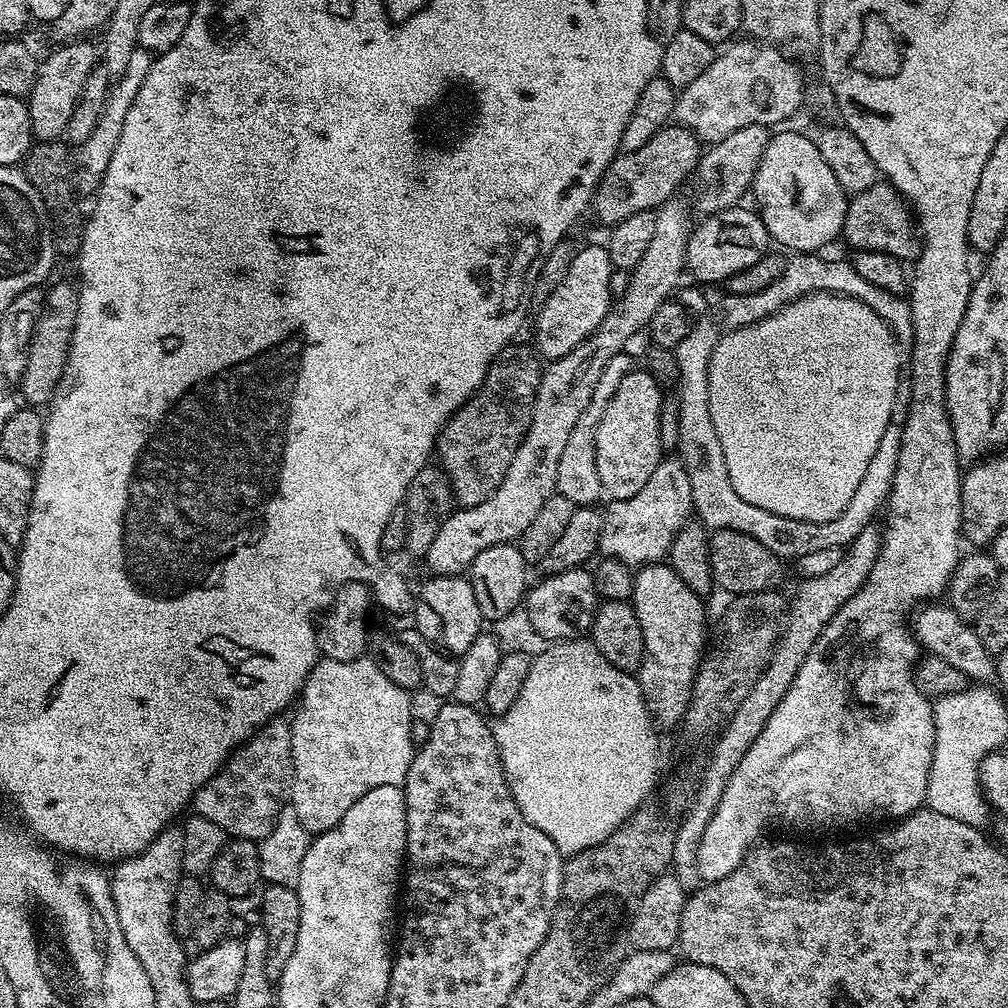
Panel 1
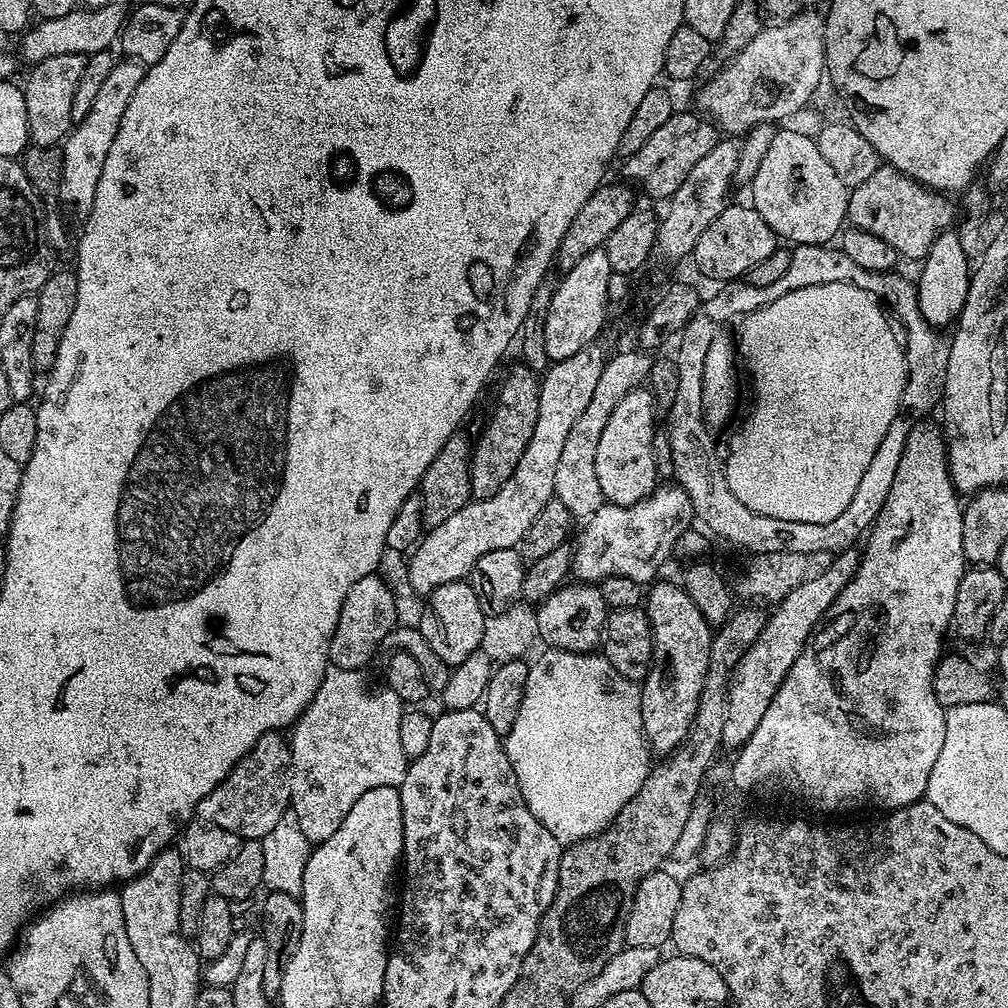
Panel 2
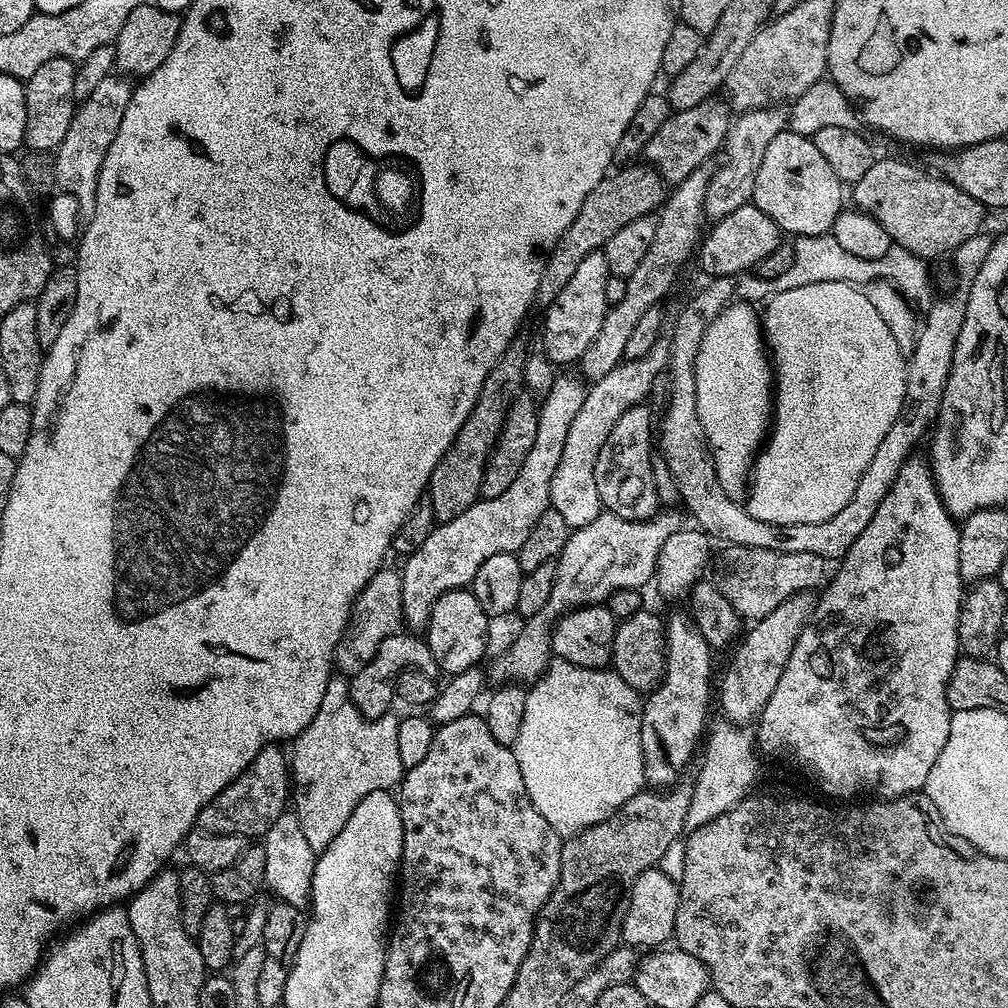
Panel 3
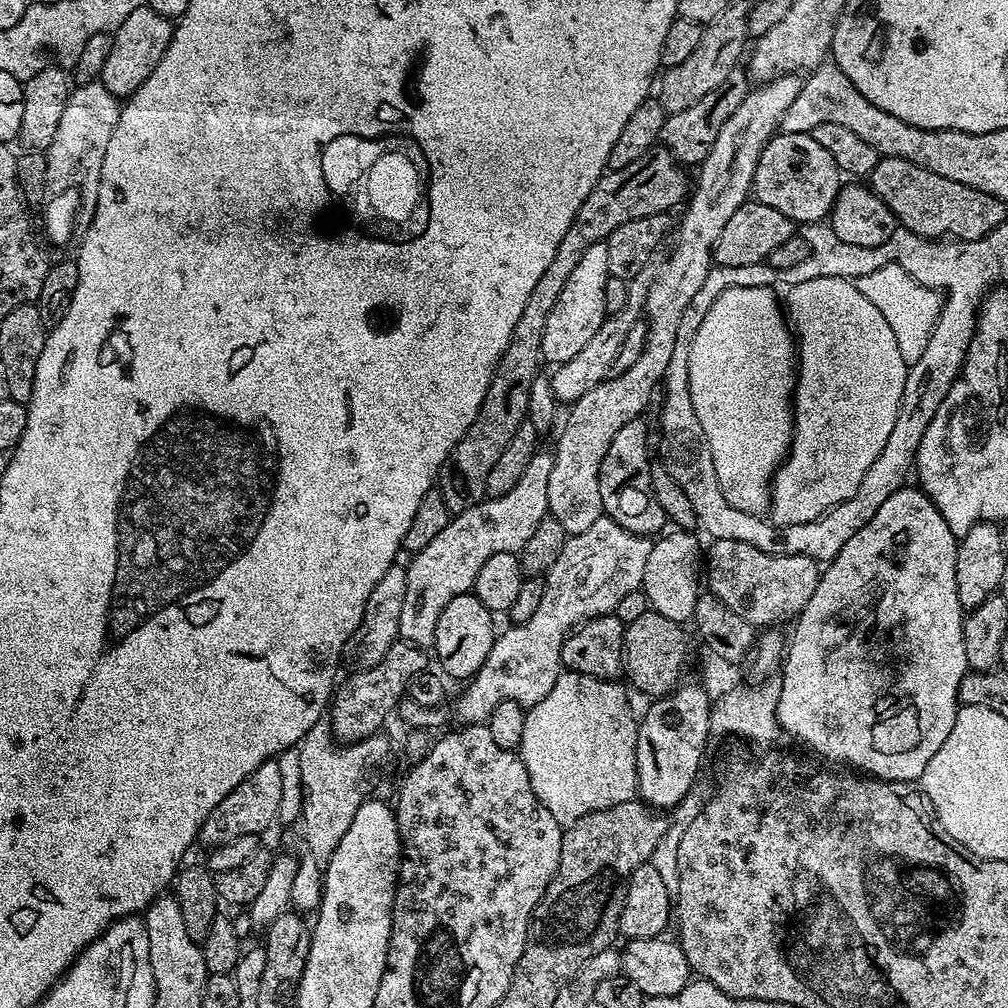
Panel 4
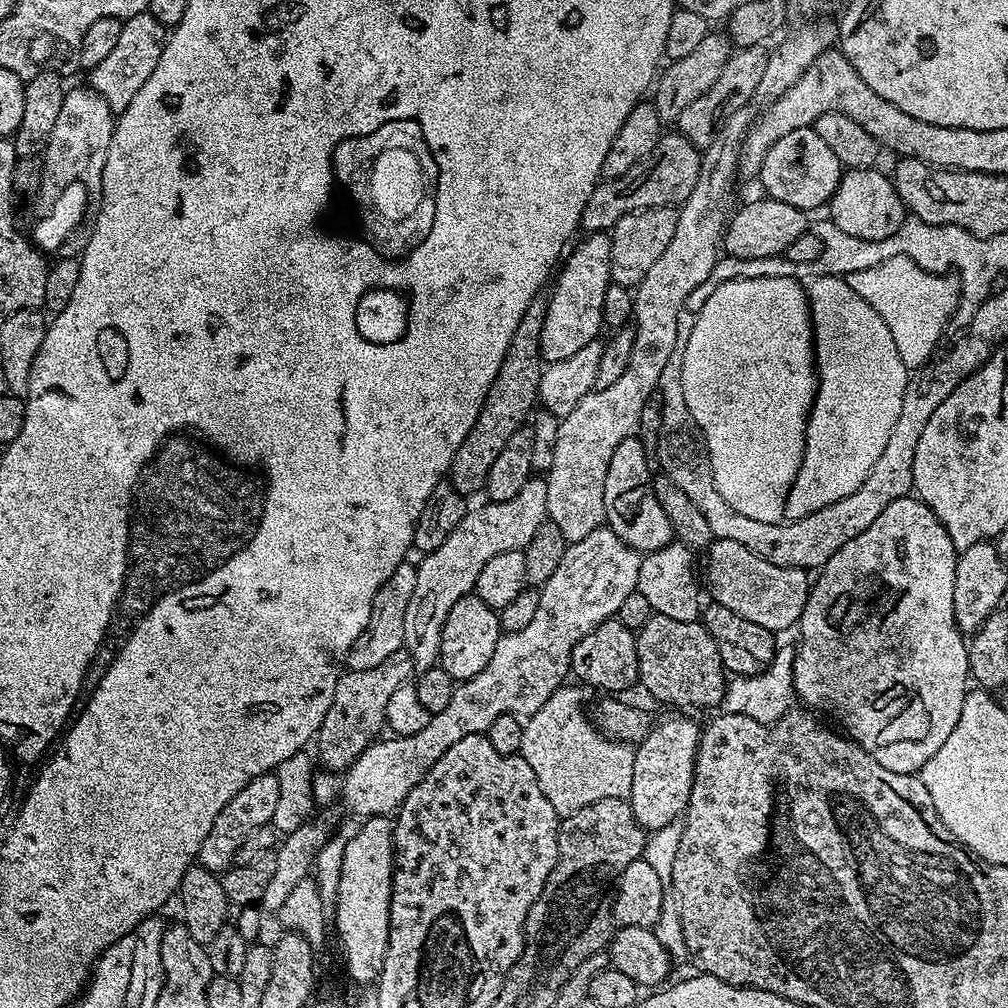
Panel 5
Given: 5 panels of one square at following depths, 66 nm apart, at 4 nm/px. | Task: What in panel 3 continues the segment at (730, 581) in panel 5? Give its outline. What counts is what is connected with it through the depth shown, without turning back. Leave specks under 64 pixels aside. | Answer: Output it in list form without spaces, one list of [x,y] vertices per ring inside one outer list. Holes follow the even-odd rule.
[[[727,545],[714,560],[714,581],[722,595],[734,606],[740,617],[755,622],[780,606],[796,593],[813,591],[825,579],[824,557],[816,554],[786,554],[758,547]]]

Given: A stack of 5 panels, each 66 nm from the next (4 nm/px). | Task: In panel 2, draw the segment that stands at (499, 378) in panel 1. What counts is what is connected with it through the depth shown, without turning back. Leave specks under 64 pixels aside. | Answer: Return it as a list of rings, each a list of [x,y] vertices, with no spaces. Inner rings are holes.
[[[522,362],[504,376],[500,389],[496,392],[496,401],[488,412],[488,421],[480,432],[480,437],[472,444],[472,465],[470,466],[470,482],[472,483],[472,500],[485,500],[502,486],[514,474],[514,466],[518,466],[518,458],[530,446],[530,437],[534,435],[534,422],[538,422],[538,394],[540,380],[537,373],[532,372]]]

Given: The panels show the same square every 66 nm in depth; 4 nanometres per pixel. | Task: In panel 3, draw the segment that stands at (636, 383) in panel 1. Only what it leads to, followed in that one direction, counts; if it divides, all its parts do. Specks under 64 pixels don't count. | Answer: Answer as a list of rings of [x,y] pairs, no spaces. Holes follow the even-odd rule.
[[[647,403],[626,410],[622,418],[618,418],[614,430],[610,430],[610,438],[606,438],[598,453],[598,462],[594,462],[594,482],[598,486],[600,503],[620,518],[648,520],[661,507],[650,470],[650,452],[654,448],[652,415],[653,409]]]

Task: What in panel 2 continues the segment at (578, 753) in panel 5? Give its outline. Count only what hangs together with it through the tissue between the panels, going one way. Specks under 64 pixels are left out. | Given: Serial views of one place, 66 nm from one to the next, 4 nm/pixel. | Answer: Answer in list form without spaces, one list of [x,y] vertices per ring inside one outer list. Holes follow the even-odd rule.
[[[544,650],[536,661],[531,661],[522,710],[518,710],[514,730],[503,737],[504,749],[514,766],[522,798],[526,806],[530,806],[530,814],[534,814],[562,846],[596,836],[609,827],[626,802],[638,794],[650,771],[650,749],[642,726],[641,685],[635,680],[620,684],[623,675],[616,676],[618,670],[612,672],[613,669],[608,659],[596,652]],[[604,680],[608,680],[608,684],[604,684]],[[620,688],[624,688],[624,692],[620,692]],[[628,688],[632,688],[632,696],[628,696]],[[616,696],[620,696],[624,708],[632,708],[632,712],[616,712],[616,708],[620,708]],[[628,700],[632,700],[632,704],[628,704]],[[572,752],[580,752],[580,756],[572,760]]]

